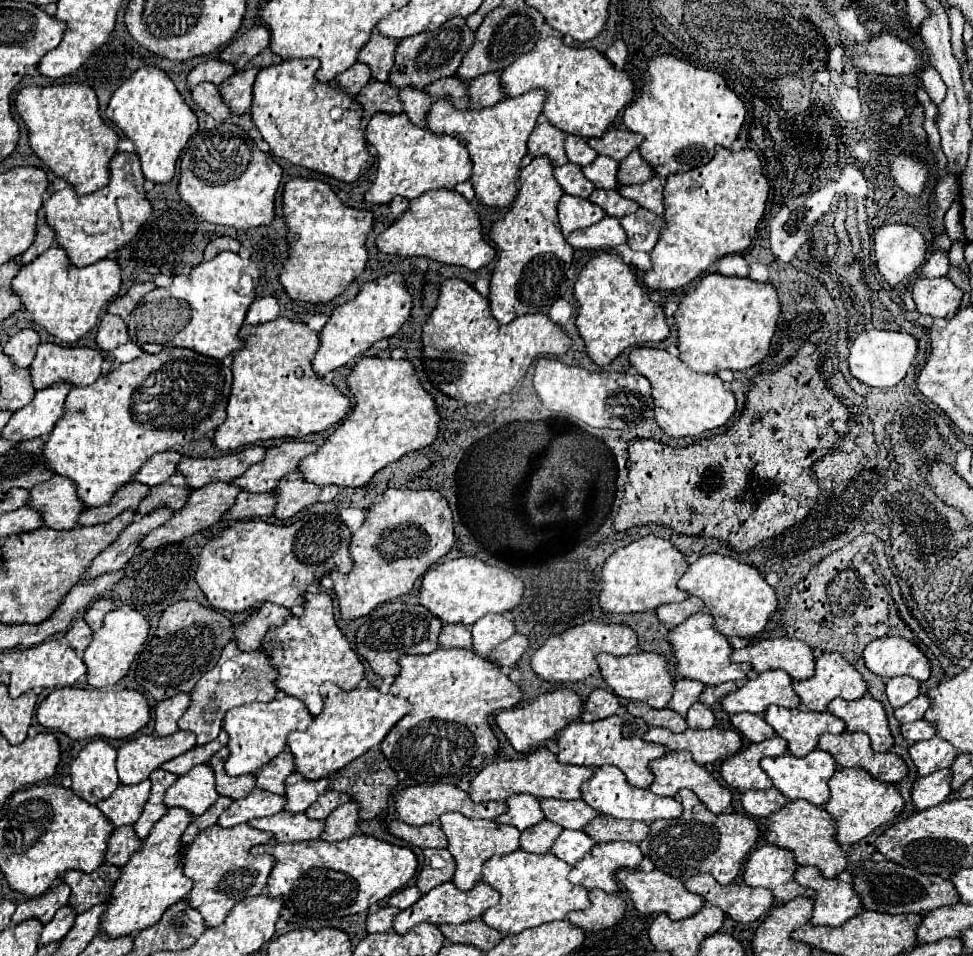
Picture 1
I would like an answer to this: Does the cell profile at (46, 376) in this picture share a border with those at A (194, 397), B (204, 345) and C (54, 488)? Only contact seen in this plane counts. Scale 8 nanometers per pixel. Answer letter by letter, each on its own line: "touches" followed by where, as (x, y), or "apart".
A: touches (87, 385)
B: apart
C: apart

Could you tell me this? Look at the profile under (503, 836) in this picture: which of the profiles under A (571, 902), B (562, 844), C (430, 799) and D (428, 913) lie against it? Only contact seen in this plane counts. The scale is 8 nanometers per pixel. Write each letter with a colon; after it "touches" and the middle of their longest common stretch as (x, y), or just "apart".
A: touches (491, 857)
B: apart
C: touches (464, 815)
D: touches (463, 889)

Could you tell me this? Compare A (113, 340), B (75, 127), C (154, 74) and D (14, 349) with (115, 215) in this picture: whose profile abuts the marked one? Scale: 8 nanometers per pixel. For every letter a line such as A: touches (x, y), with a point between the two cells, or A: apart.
A: apart
B: touches (100, 187)
C: touches (139, 165)
D: apart

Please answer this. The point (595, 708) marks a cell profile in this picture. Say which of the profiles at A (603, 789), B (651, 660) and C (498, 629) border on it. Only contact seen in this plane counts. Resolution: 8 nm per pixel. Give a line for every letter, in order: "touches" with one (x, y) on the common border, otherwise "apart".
A: apart
B: touches (613, 692)
C: apart

